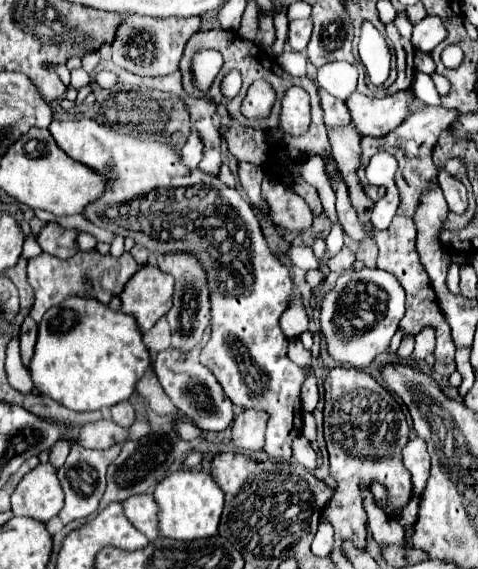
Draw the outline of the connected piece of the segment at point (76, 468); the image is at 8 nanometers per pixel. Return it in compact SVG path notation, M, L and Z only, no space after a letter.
M73 444L71 454L67 456L65 464L59 468L59 480L65 492L65 506L59 512L59 518L63 524L69 524L71 520L87 518L97 510L99 500L105 492L105 470L119 456L119 450L121 450L121 444L115 444L109 450L85 450Z

